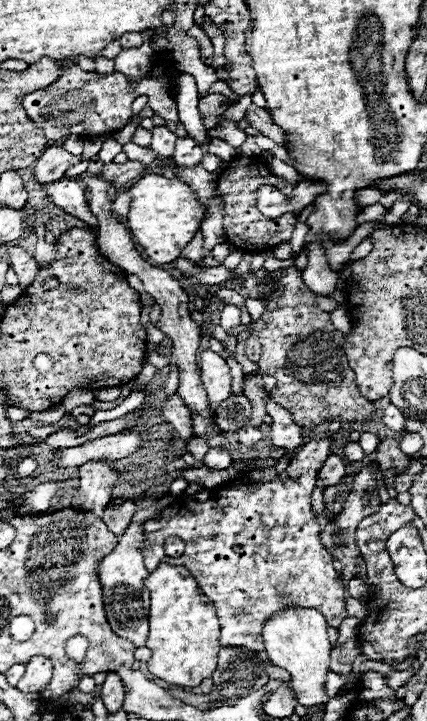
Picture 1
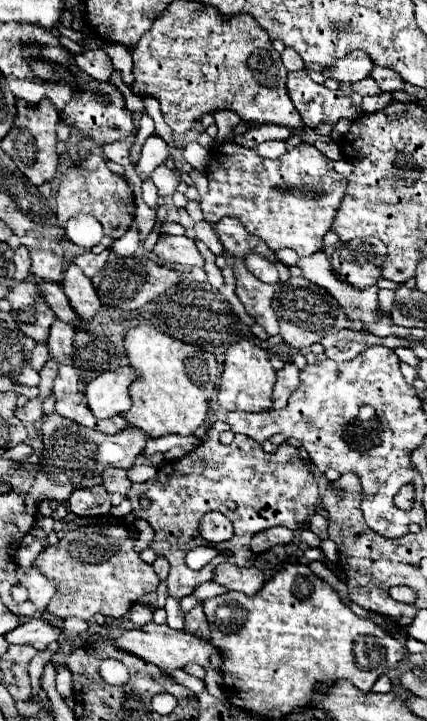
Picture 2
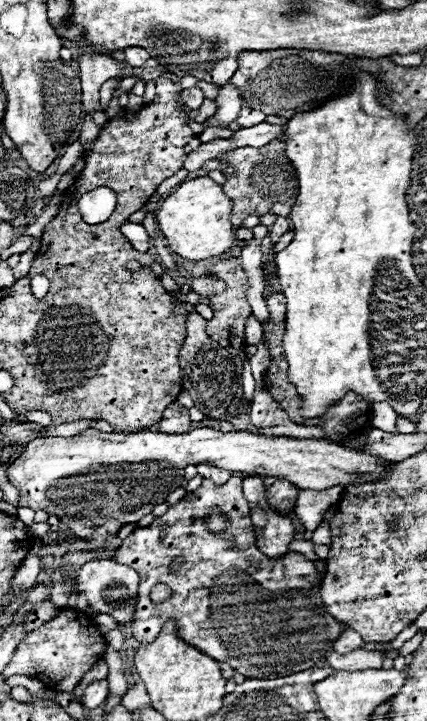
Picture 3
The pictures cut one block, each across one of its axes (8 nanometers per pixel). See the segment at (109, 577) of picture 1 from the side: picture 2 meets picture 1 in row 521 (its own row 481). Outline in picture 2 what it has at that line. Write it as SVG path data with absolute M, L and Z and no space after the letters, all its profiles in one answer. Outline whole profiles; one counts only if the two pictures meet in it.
M136 464L128 470L128 478L132 482L148 482L150 478L156 478L156 468L152 464Z

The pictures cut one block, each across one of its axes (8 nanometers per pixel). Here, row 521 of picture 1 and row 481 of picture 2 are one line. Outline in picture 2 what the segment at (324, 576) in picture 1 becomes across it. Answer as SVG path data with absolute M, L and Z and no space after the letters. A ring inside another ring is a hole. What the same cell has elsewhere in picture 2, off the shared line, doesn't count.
M214 422L208 430L208 440L202 442L194 452L186 454L178 462L168 462L158 470L154 480L144 484L134 484L128 492L132 500L132 512L138 518L146 518L154 528L156 536L150 544L156 554L166 556L170 562L170 574L166 578L168 594L174 598L184 598L192 594L196 586L212 580L214 566L226 560L214 560L202 570L190 570L184 564L186 552L198 546L212 546L220 550L230 550L230 562L236 566L252 566L254 554L250 550L250 538L272 526L286 526L290 530L300 530L308 518L316 512L318 504L318 482L312 470L302 462L298 450L290 444L280 444L274 454L264 452L258 442L248 436L234 434L230 444L220 442L220 432L226 432L226 422ZM140 494L150 498L150 506L142 508ZM232 500L236 510L228 510L226 502ZM218 510L230 518L234 524L234 536L220 544L210 544L200 538L198 524L206 512Z

